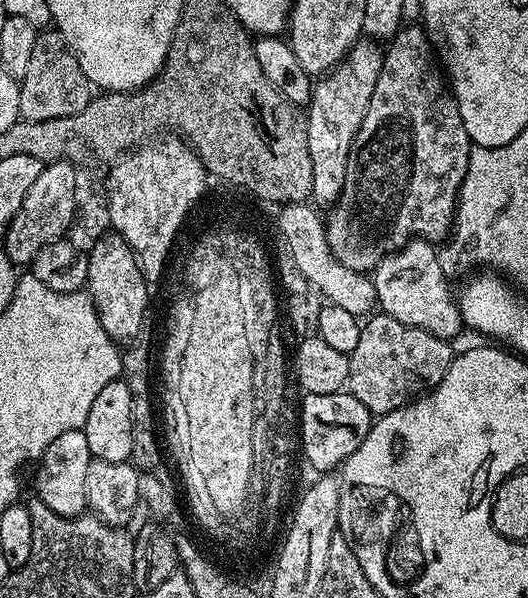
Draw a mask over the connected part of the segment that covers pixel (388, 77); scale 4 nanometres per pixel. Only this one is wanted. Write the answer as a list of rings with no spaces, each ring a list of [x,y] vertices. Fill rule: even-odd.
[[[405,25],[390,39],[384,50],[382,72],[378,72],[378,84],[374,84],[374,96],[370,96],[370,108],[366,108],[362,128],[358,128],[358,132],[354,136],[354,144],[350,148],[350,156],[346,164],[346,180],[342,184],[342,192],[331,207],[332,215],[326,218],[328,247],[337,261],[351,270],[371,272],[384,259],[385,254],[390,254],[392,251],[400,249],[401,246],[405,246],[414,236],[422,237],[433,244],[447,239],[451,235],[456,220],[456,204],[460,201],[462,182],[466,180],[466,168],[470,164],[472,147],[472,141],[466,132],[466,124],[462,124],[462,112],[458,112],[458,104],[452,94],[452,87],[438,61],[436,51],[432,49],[432,42],[428,39],[428,34],[424,31],[423,25]]]

